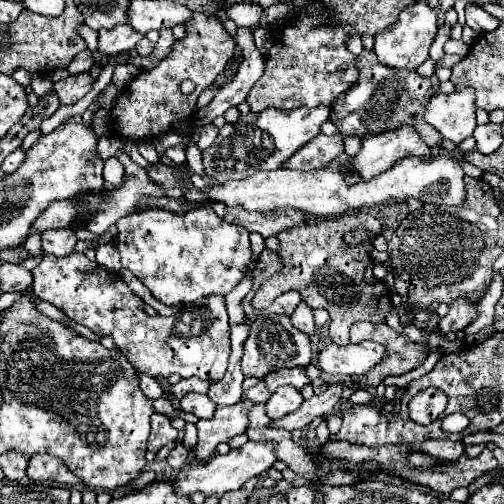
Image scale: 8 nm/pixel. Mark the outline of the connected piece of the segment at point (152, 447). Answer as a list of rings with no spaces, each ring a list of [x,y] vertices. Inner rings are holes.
[[[155,412],[151,418],[151,438],[149,438],[147,450],[155,454],[159,448],[163,448],[165,444],[175,442],[175,440],[179,440],[179,432],[171,426],[169,418]]]

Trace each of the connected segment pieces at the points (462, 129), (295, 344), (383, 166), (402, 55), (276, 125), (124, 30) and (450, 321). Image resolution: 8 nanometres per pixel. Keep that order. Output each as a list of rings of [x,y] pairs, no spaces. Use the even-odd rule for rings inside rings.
[[[455,90],[453,94],[437,94],[431,98],[429,106],[427,106],[427,114],[425,114],[425,120],[435,128],[439,130],[439,134],[447,140],[451,140],[453,144],[461,144],[467,136],[473,134],[475,130],[475,94],[473,90]]]
[[[259,314],[251,322],[249,338],[245,340],[245,352],[241,360],[241,368],[245,376],[265,378],[267,374],[283,368],[307,366],[311,362],[311,342],[305,332],[291,324],[291,316],[287,314]]]
[[[403,124],[383,134],[365,136],[361,152],[349,158],[349,162],[363,178],[373,178],[373,174],[389,170],[389,166],[393,166],[393,162],[397,162],[399,158],[429,154],[431,148],[421,140],[417,130],[413,126]]]
[[[417,2],[413,6],[407,6],[399,14],[399,20],[393,26],[389,26],[389,30],[383,30],[381,34],[375,36],[375,54],[389,68],[417,70],[429,58],[429,48],[435,40],[435,34],[437,34],[435,10],[429,8],[425,2]]]
[[[265,108],[257,118],[255,114],[245,116],[233,124],[225,124],[219,130],[217,142],[209,150],[203,152],[203,166],[207,176],[215,182],[225,182],[225,178],[245,178],[253,176],[261,170],[275,170],[283,166],[299,148],[311,142],[319,132],[323,122],[329,120],[329,108]]]
[[[129,24],[115,26],[113,30],[101,30],[99,32],[99,50],[103,54],[121,54],[129,52],[137,46],[137,42],[143,38],[141,32],[133,30]]]
[[[459,298],[459,300],[455,300],[449,306],[447,316],[441,318],[439,330],[443,334],[447,334],[447,332],[461,332],[477,318],[477,314],[479,314],[479,306],[475,302]]]

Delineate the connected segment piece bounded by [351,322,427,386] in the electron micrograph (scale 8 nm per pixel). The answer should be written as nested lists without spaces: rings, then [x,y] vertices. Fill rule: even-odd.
[[[357,322],[351,326],[351,342],[373,340],[385,346],[385,362],[373,370],[373,374],[365,374],[365,378],[353,378],[357,384],[379,386],[385,376],[399,376],[413,368],[417,368],[427,358],[427,346],[411,342],[405,334],[389,328],[387,324],[371,324]]]

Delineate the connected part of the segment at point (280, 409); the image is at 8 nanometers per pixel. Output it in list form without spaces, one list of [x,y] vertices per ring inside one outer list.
[[[283,386],[275,394],[271,394],[271,398],[267,400],[267,416],[271,420],[283,418],[283,416],[295,412],[301,404],[303,404],[301,392],[293,386]]]

